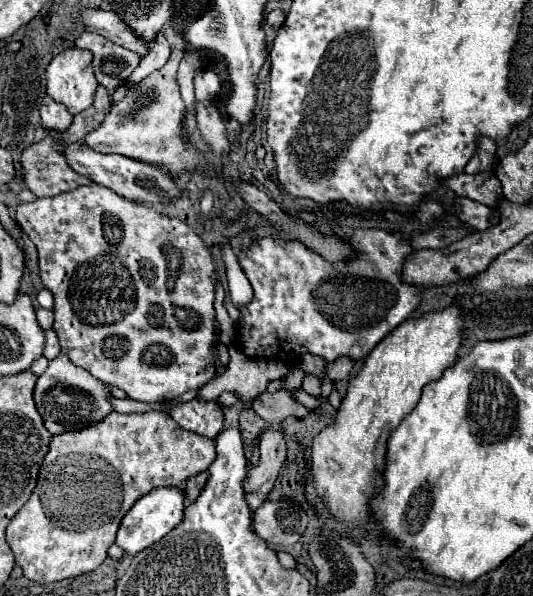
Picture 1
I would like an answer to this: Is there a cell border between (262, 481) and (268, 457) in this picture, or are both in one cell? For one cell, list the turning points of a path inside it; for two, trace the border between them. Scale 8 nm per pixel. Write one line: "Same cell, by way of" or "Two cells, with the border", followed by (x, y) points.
Same cell, by way of (268, 469)

